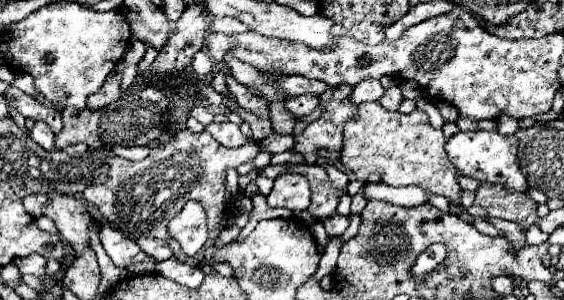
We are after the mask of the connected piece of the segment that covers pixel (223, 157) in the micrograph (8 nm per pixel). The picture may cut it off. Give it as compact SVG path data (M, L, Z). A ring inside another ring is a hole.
M189 129L177 131L167 143L151 149L149 155L139 161L127 161L121 157L109 157L109 175L101 185L87 187L87 201L93 203L109 225L123 231L129 239L141 235L167 241L167 223L181 213L187 201L199 201L207 215L209 239L205 247L211 247L221 233L219 223L227 215L225 203L225 171L252 162L260 151L251 141L239 148L219 145L209 133L193 133Z

